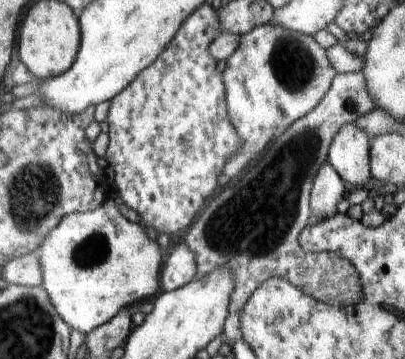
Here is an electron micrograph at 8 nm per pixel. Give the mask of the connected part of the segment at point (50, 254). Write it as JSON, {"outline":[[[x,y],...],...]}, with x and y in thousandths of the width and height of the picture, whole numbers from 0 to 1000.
{"outline":[[[269,543],[259,565],[237,585],[168,596],[143,618],[138,635],[119,646],[99,682],[96,730],[106,769],[101,797],[114,808],[148,886],[175,916],[198,919],[215,933],[331,841],[343,844],[353,830],[380,825],[393,802],[398,694],[388,671],[365,663],[346,621],[316,616],[301,602],[286,563]]]}

